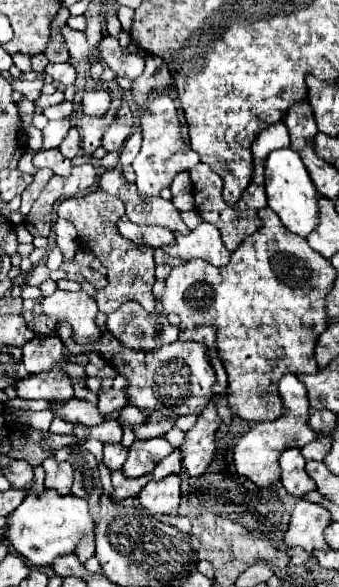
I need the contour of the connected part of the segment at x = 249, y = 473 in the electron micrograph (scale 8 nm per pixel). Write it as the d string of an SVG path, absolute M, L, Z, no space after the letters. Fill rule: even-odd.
M285 373L279 381L279 397L283 401L283 413L279 419L271 421L271 423L257 423L255 427L251 427L237 443L235 451L233 451L233 459L235 459L235 467L237 473L251 479L255 485L259 487L269 487L271 483L275 483L281 475L279 469L279 455L285 449L291 447L305 447L309 441L313 441L315 431L307 427L307 419L309 419L309 399L307 399L307 389L303 385L303 381L297 379L297 375L293 373Z

